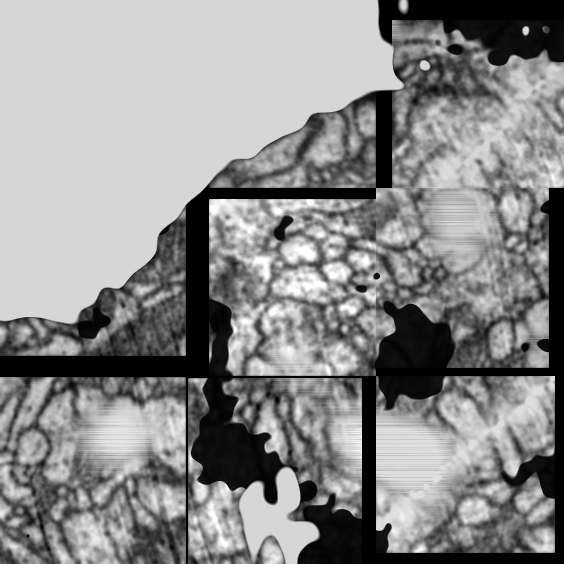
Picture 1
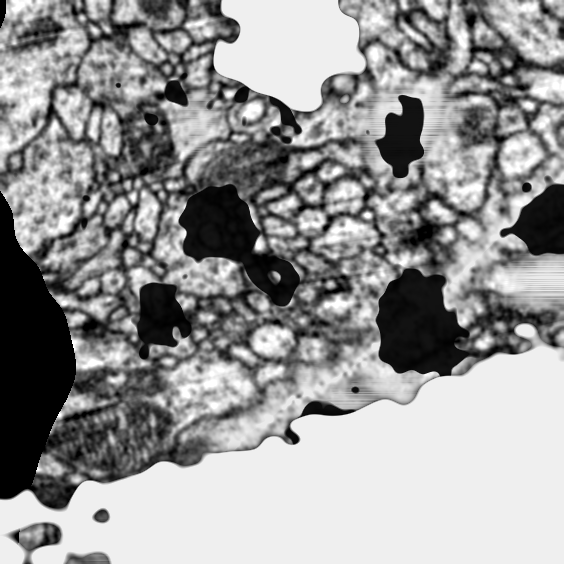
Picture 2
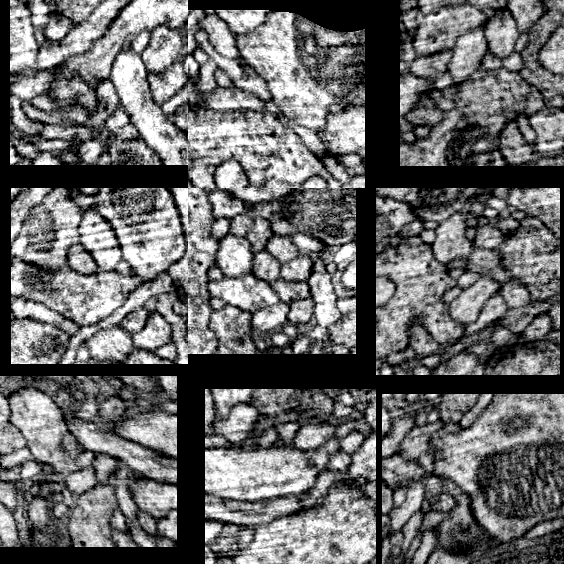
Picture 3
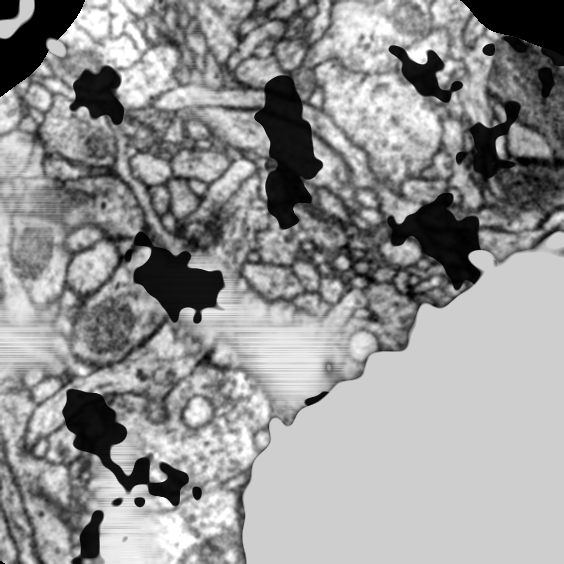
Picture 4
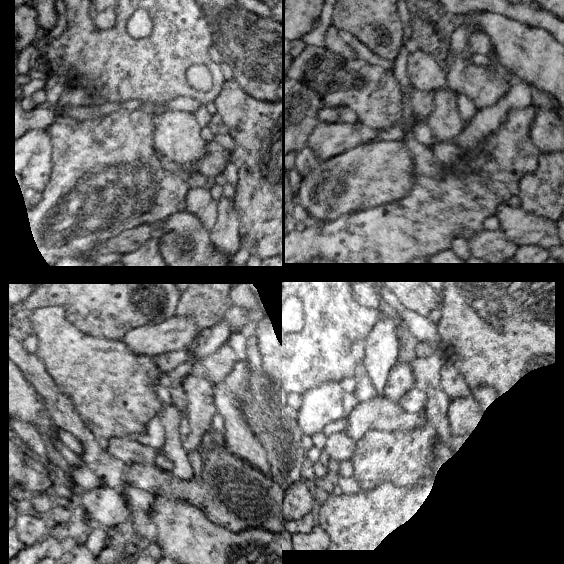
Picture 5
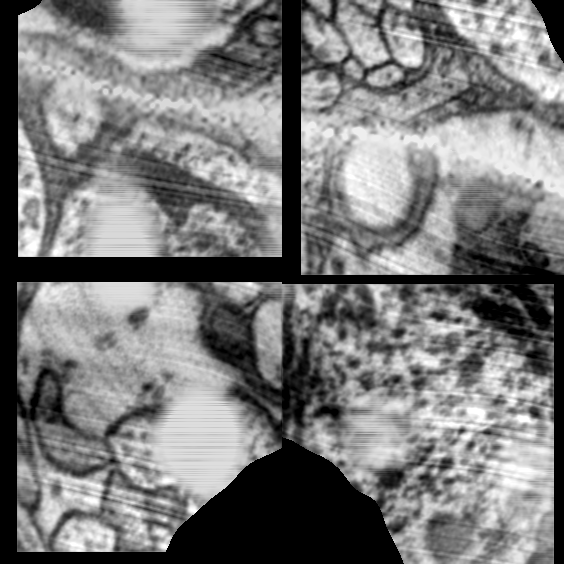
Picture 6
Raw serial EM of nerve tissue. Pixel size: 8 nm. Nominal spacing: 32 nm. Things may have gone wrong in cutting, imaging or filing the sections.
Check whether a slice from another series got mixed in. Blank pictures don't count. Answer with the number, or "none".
6

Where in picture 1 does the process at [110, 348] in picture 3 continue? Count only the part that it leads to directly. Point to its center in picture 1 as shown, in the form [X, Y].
[475, 511]

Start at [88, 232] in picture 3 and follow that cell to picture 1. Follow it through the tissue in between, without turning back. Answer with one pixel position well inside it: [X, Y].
[459, 409]

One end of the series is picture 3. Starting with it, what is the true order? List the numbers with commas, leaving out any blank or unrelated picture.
3, 4, 5, 2, 1

